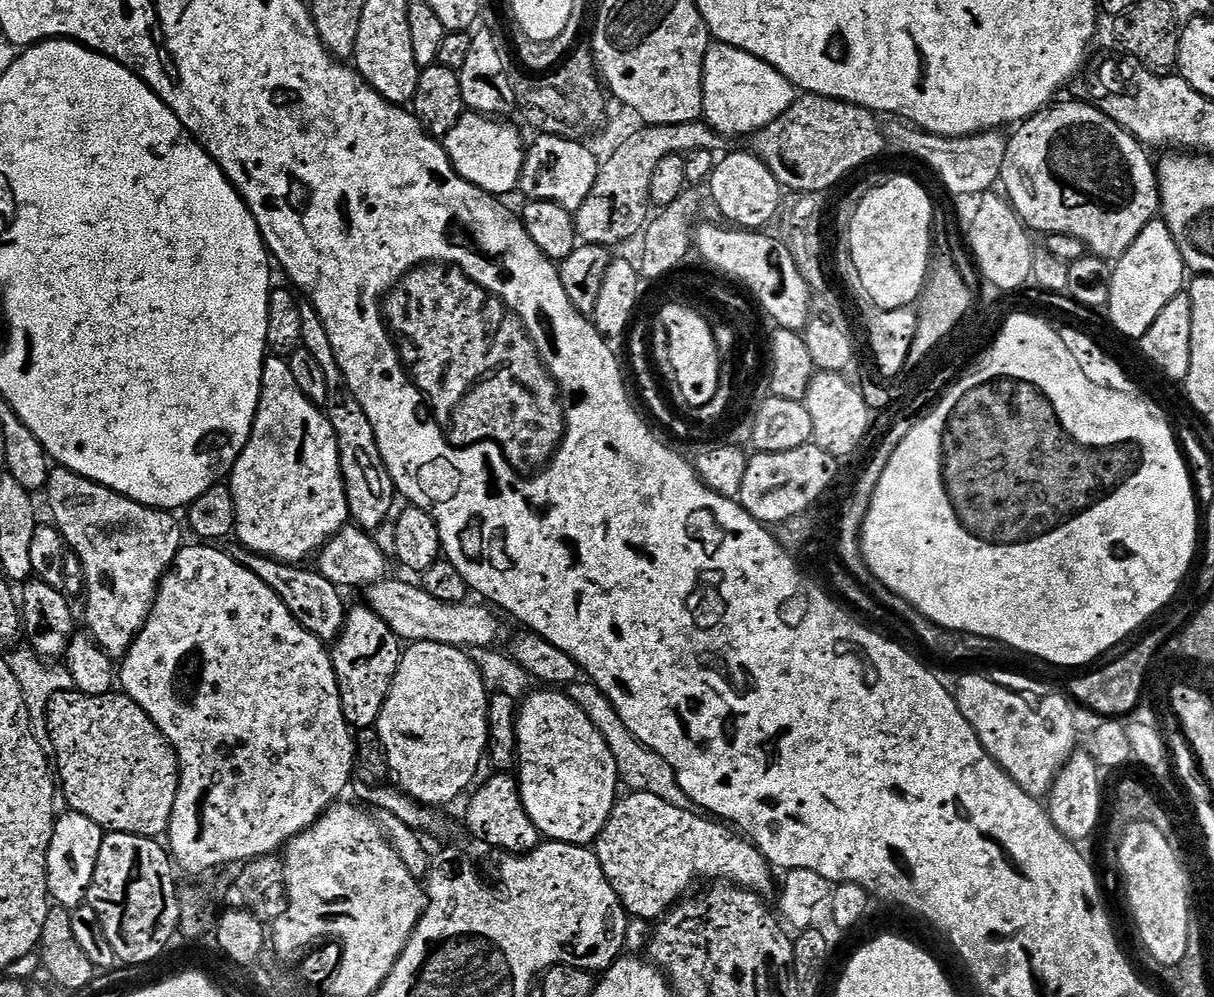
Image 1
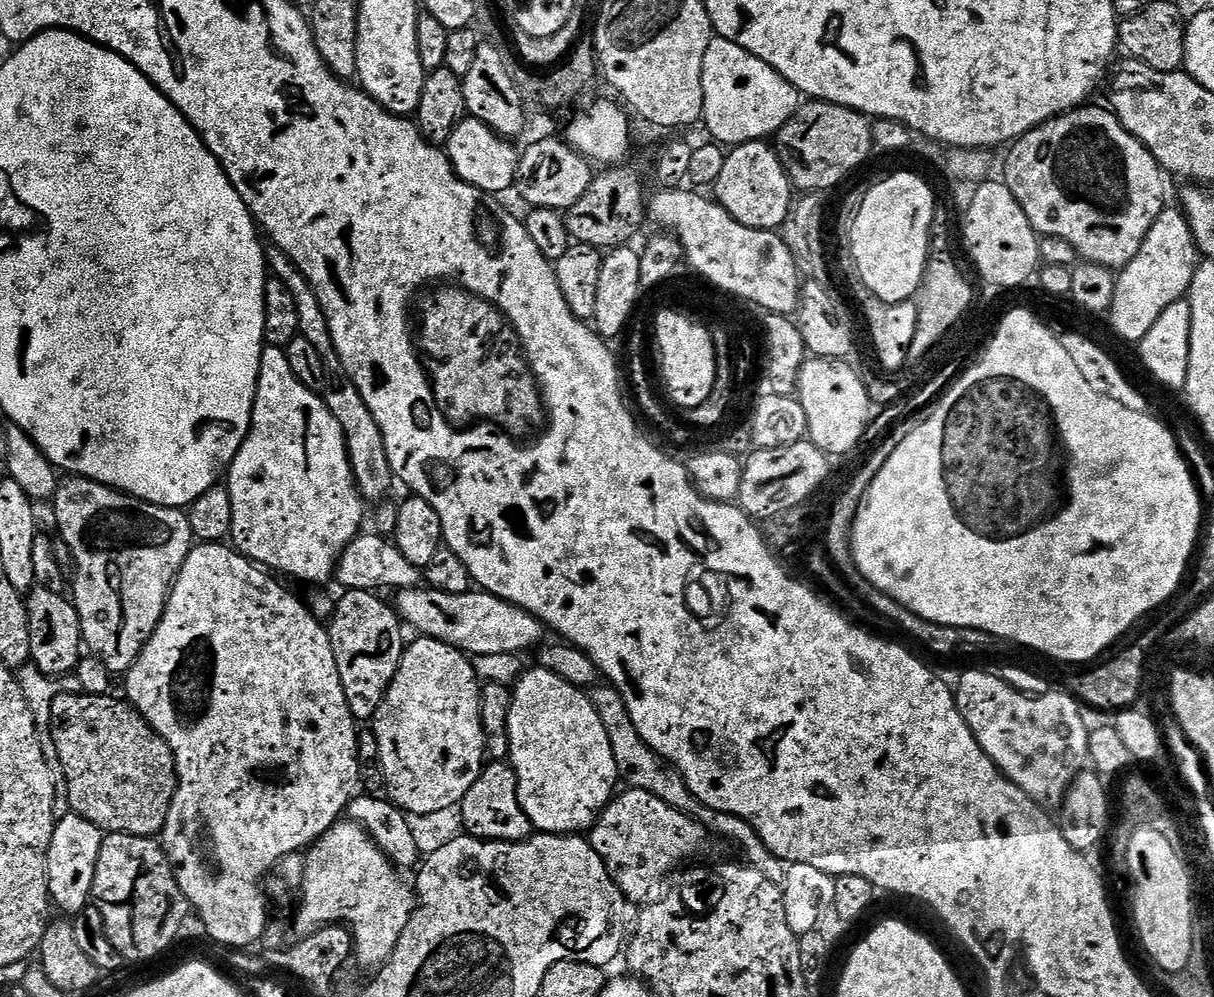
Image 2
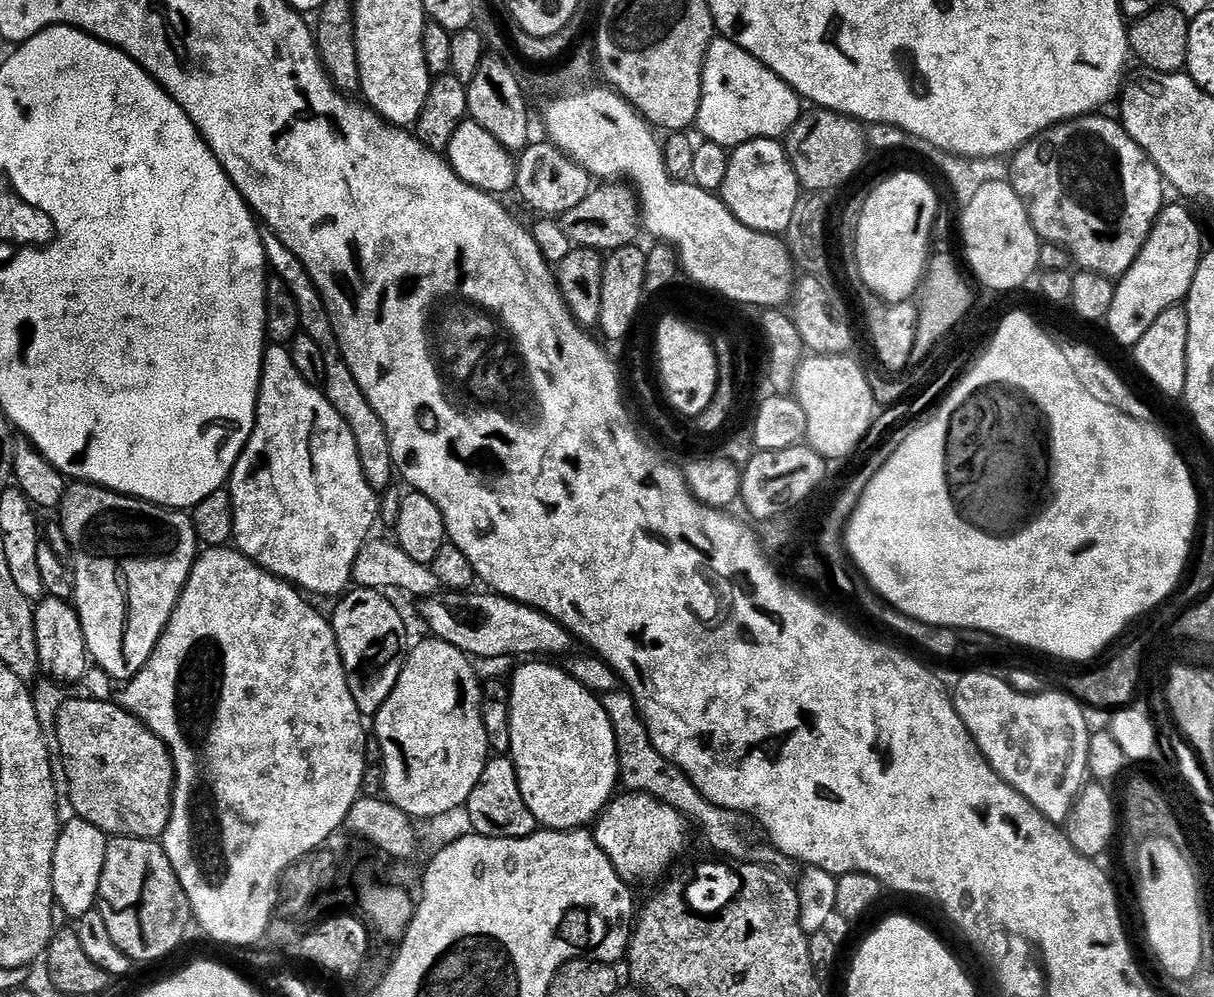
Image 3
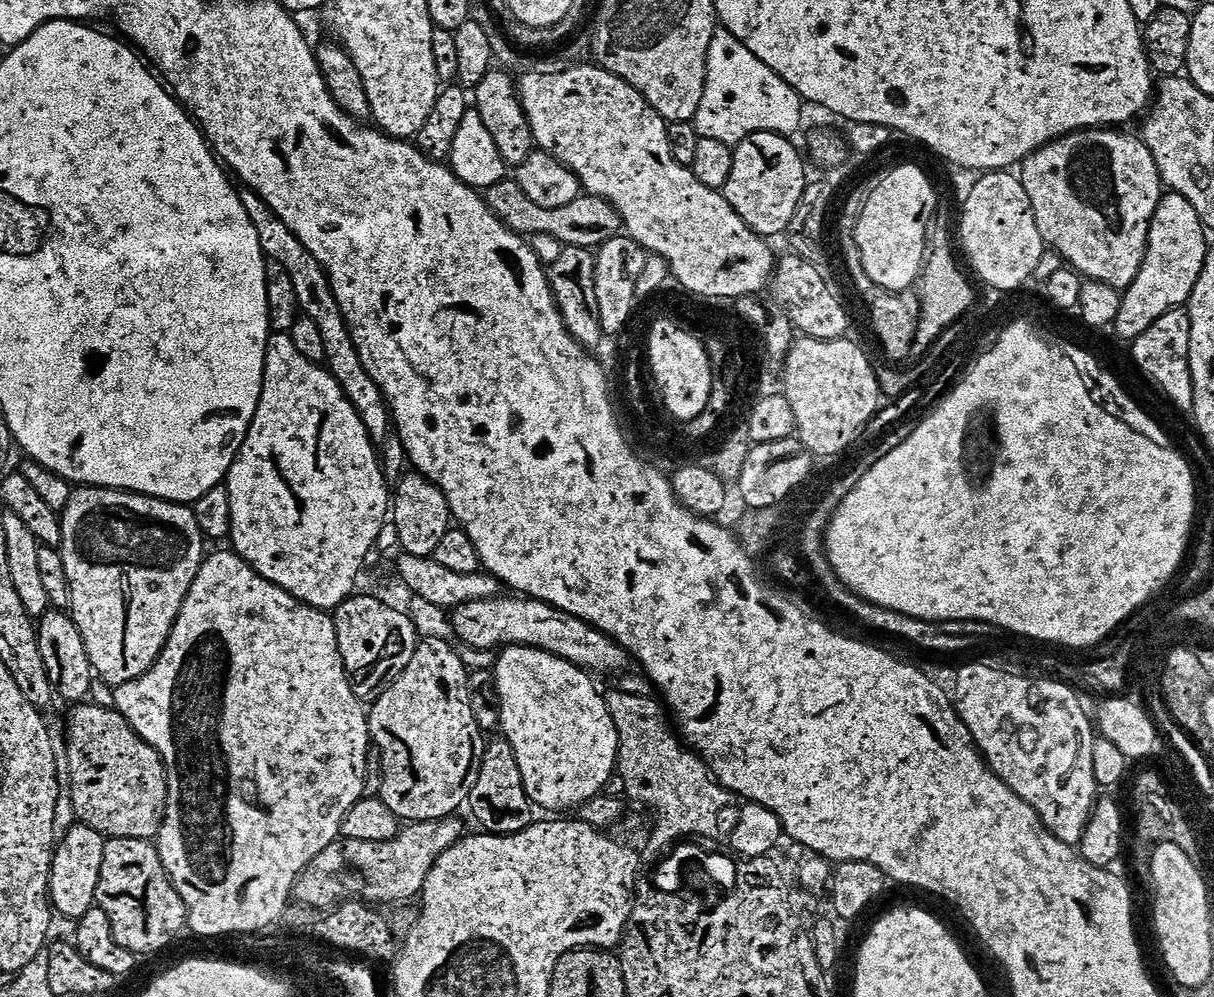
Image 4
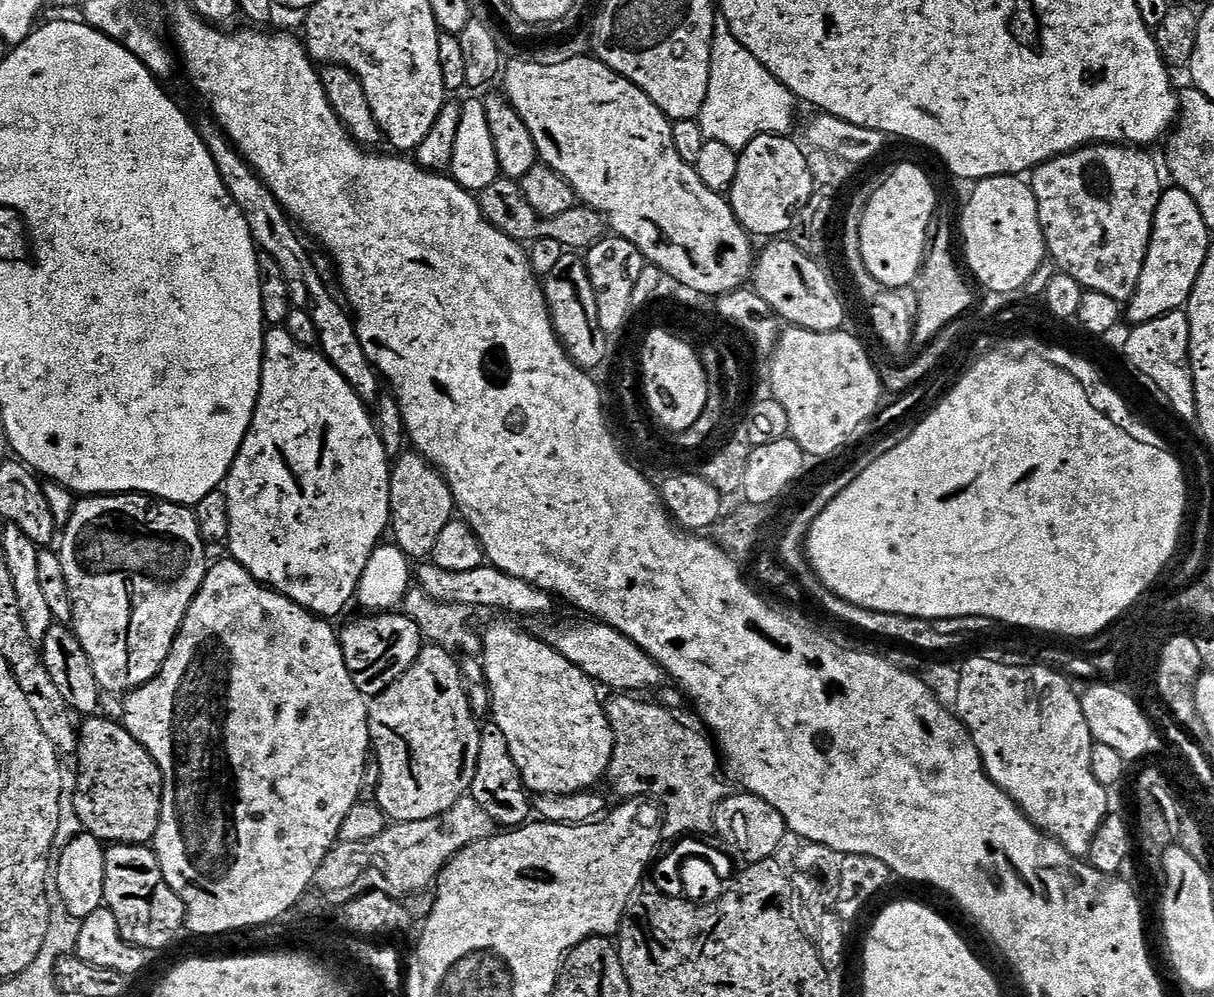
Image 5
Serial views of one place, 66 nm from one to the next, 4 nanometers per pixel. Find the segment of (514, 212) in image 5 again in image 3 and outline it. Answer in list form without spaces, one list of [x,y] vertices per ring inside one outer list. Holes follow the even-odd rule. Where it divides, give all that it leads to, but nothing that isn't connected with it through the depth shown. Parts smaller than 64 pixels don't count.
[[[608,182],[603,186],[593,187],[574,210],[566,210],[566,214],[559,217],[560,224],[566,238],[577,248],[592,248],[594,251],[607,254],[616,248],[633,243],[642,228],[638,197],[631,187],[620,182]]]

